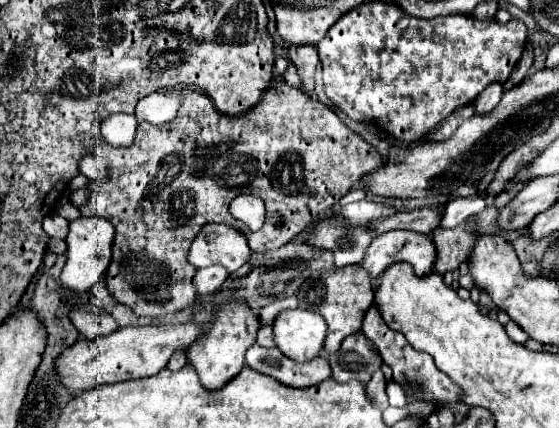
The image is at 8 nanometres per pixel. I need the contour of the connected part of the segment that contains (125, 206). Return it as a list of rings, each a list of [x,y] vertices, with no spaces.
[[[280,81],[276,87],[268,89],[264,93],[262,101],[254,109],[250,109],[250,113],[244,113],[242,117],[222,117],[222,113],[218,113],[218,109],[214,109],[214,103],[210,101],[210,97],[206,93],[198,91],[198,89],[182,87],[182,89],[172,89],[170,93],[180,95],[184,99],[182,105],[180,105],[180,109],[178,109],[176,119],[172,119],[172,121],[168,121],[164,125],[156,125],[156,127],[140,123],[138,125],[138,135],[136,135],[134,143],[128,149],[116,149],[116,147],[112,147],[108,143],[102,143],[98,149],[92,151],[92,155],[102,155],[102,157],[106,157],[112,163],[112,175],[110,175],[110,181],[104,183],[104,185],[98,185],[98,183],[90,181],[88,185],[90,185],[92,191],[90,191],[88,203],[80,207],[82,215],[88,215],[88,217],[90,215],[100,215],[100,217],[106,217],[112,225],[116,225],[116,239],[114,239],[114,249],[112,249],[112,263],[110,263],[110,269],[106,271],[106,285],[108,285],[110,295],[118,303],[124,303],[126,307],[130,307],[140,317],[160,317],[164,313],[186,309],[186,307],[190,307],[196,301],[196,289],[192,285],[192,277],[194,277],[196,269],[186,261],[186,253],[190,249],[190,243],[194,241],[194,237],[200,233],[200,229],[206,223],[226,223],[226,225],[234,225],[238,229],[238,221],[228,211],[228,205],[230,205],[230,201],[234,197],[238,197],[242,193],[252,193],[252,195],[258,195],[258,197],[264,199],[264,203],[266,203],[266,221],[264,221],[264,227],[260,231],[242,229],[242,233],[246,235],[248,245],[250,245],[250,249],[254,253],[266,253],[270,249],[278,249],[284,243],[292,241],[294,237],[298,237],[300,233],[304,233],[316,219],[320,219],[322,215],[326,215],[338,203],[338,199],[342,199],[358,183],[358,177],[362,177],[368,171],[386,167],[386,159],[382,159],[382,155],[370,143],[366,143],[360,135],[356,135],[352,129],[348,129],[328,105],[324,105],[318,99],[306,95],[302,89],[290,87],[284,81]]]

